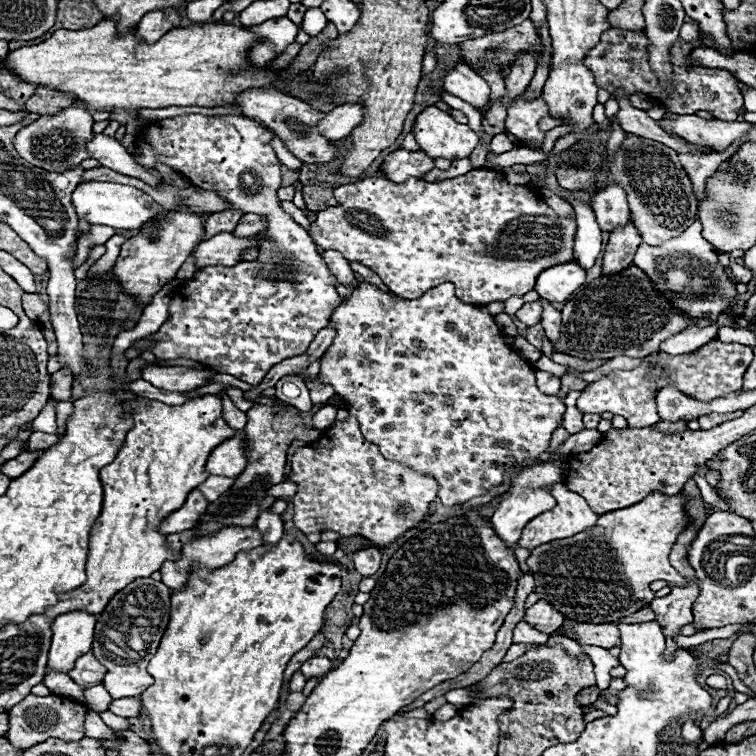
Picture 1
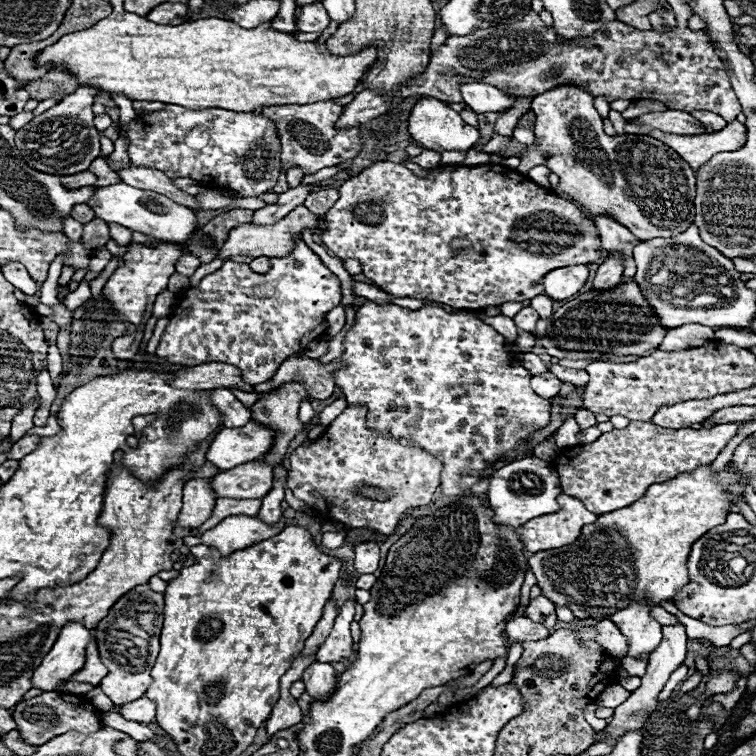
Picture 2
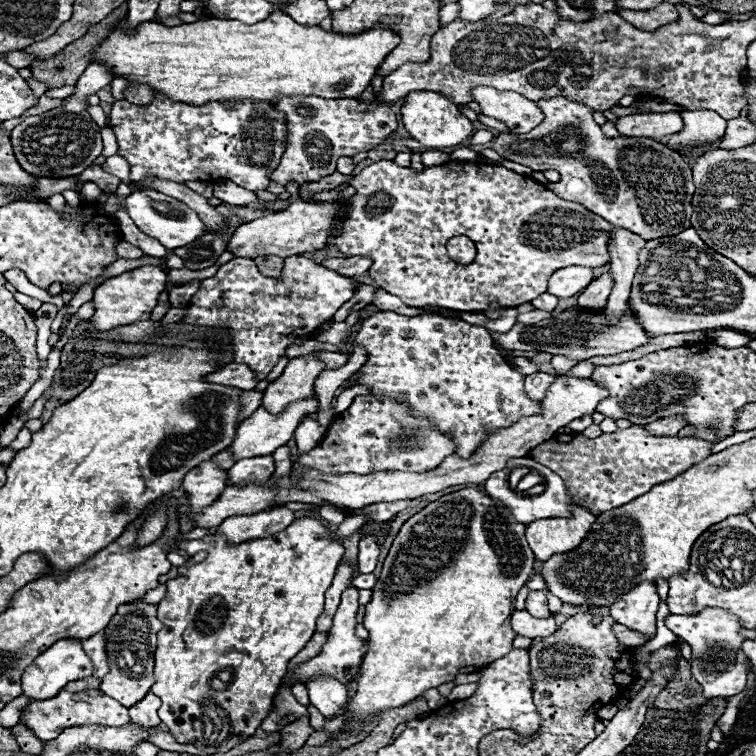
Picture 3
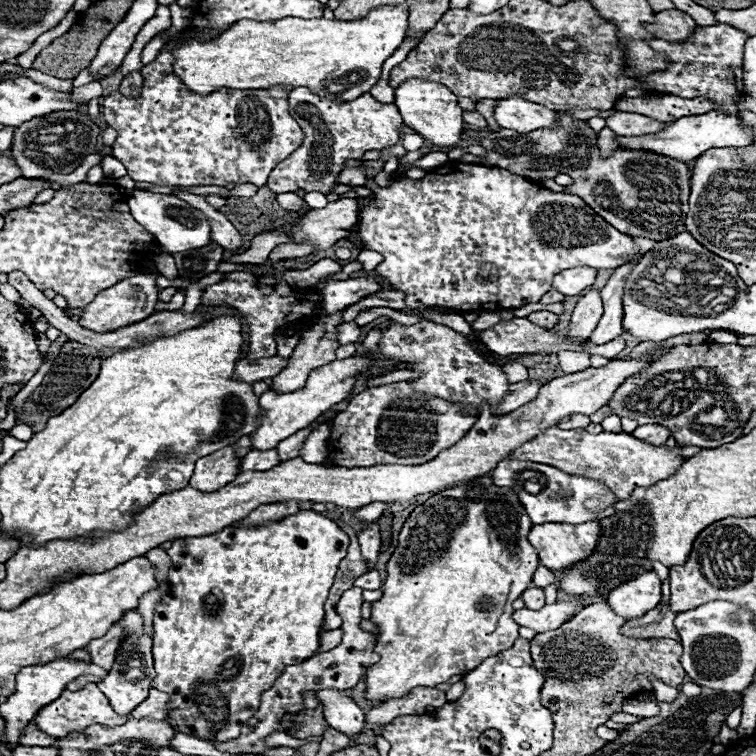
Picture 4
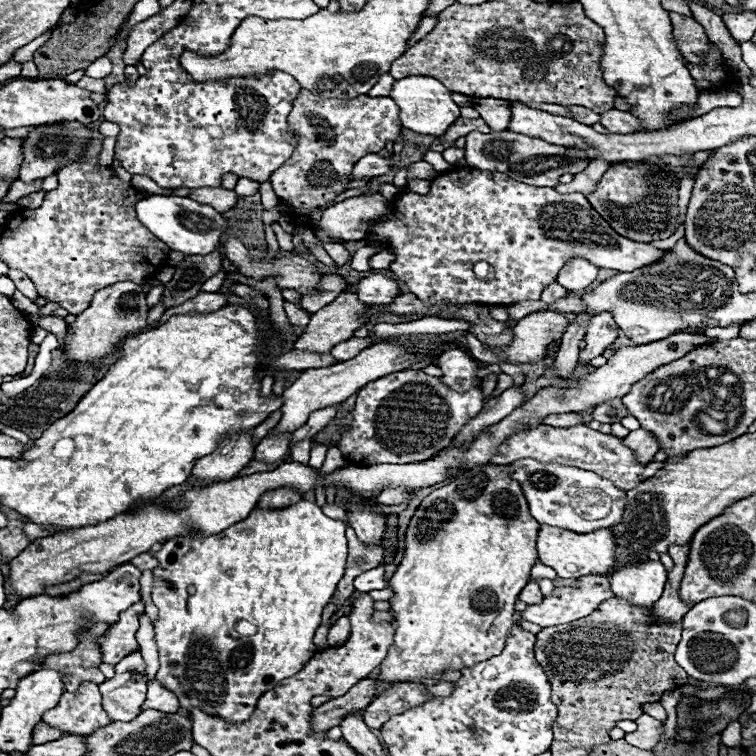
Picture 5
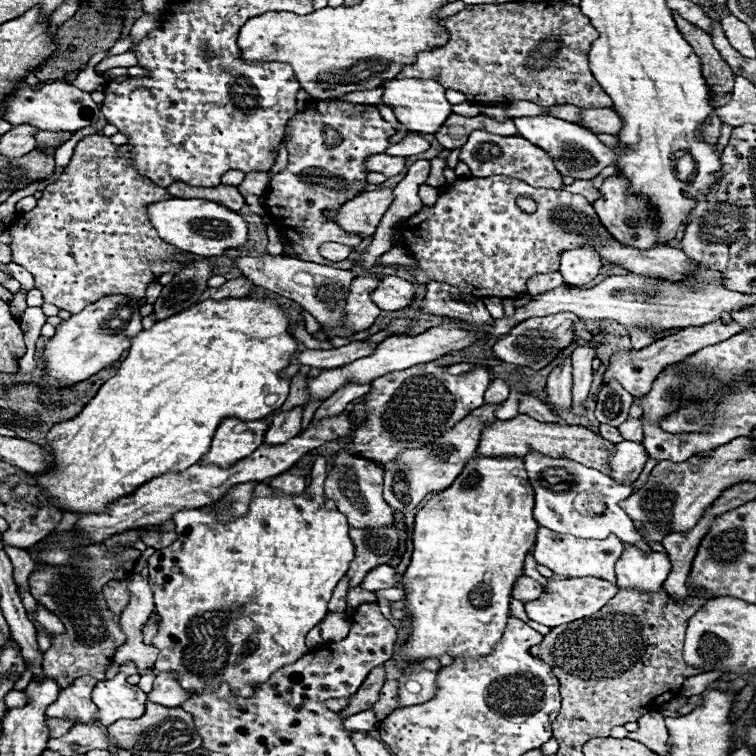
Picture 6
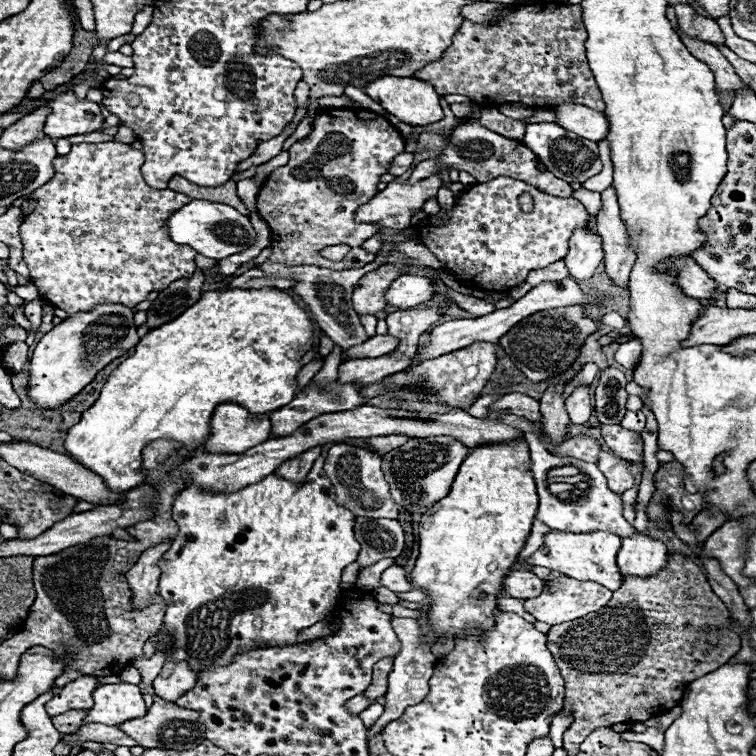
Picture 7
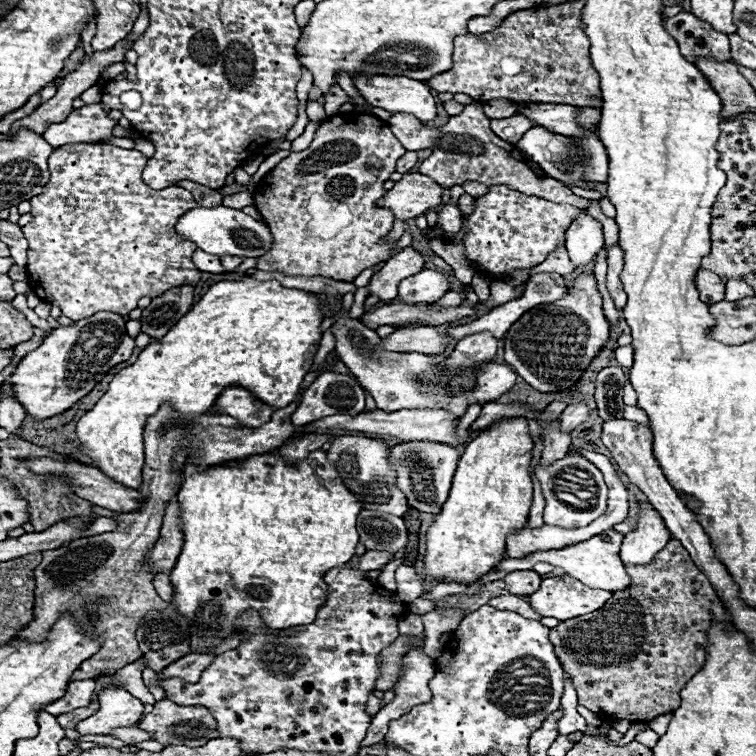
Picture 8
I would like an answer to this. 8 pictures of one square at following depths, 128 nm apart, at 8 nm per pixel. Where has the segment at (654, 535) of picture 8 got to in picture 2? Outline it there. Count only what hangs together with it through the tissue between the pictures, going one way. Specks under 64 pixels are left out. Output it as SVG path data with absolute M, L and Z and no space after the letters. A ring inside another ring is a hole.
M628 606L628 610L618 610L612 614L612 622L628 640L626 656L630 658L648 656L662 642L662 626L650 616L650 608L652 606Z

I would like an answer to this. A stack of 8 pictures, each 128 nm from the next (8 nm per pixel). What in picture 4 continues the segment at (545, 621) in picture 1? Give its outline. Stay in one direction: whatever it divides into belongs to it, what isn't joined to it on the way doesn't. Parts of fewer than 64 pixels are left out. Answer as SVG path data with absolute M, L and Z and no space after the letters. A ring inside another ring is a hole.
M530 586L528 590L524 590L522 600L526 602L526 608L540 610L544 606L544 590L542 588L536 588L536 586Z

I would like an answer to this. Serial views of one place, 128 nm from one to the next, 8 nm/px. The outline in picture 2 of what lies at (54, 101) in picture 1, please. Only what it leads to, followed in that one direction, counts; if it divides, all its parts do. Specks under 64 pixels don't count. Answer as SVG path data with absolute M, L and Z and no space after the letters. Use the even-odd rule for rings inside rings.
M50 70L48 74L44 74L44 78L30 82L26 86L26 92L30 94L30 98L42 102L52 96L64 98L64 96L72 94L76 88L78 88L76 78L72 78L72 74L64 74L64 70Z

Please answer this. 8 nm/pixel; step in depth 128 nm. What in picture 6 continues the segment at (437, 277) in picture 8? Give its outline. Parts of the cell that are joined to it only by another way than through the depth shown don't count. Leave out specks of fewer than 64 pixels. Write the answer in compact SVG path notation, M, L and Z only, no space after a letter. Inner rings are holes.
M396 276L380 278L380 284L372 290L372 300L380 310L402 310L410 306L416 296L416 288L412 282L406 282Z

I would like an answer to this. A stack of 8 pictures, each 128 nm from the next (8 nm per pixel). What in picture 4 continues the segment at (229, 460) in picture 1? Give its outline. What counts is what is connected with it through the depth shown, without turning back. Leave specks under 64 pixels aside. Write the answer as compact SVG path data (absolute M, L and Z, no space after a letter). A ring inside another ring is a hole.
M352 356L344 360L334 360L330 364L324 364L316 370L312 370L304 390L292 392L292 394L276 394L274 390L268 390L266 394L260 396L260 410L262 414L258 416L258 426L250 434L252 446L250 450L272 450L278 446L278 442L286 440L294 432L310 426L322 412L332 408L334 404L342 402L354 384L354 376L360 374L370 366L370 356Z

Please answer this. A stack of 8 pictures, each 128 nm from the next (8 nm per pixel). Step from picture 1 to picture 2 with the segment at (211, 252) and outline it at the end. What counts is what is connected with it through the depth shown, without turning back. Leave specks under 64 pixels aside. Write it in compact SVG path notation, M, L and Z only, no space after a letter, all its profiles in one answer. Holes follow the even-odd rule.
M296 206L286 218L278 220L276 224L270 224L270 226L242 224L242 226L230 230L226 242L222 244L222 248L218 250L216 256L222 260L234 260L234 262L242 262L242 264L248 264L258 256L268 256L268 258L284 256L292 250L292 238L300 236L304 228L312 228L314 232L318 232L318 222L320 222L320 216L312 214L306 206Z

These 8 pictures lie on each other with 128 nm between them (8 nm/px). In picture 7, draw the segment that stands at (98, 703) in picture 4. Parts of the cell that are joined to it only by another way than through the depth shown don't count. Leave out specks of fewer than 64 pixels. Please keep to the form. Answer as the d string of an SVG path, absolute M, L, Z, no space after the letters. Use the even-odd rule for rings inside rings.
M76 678L46 704L50 716L64 714L68 710L90 710L94 706L92 690L98 686L98 678Z

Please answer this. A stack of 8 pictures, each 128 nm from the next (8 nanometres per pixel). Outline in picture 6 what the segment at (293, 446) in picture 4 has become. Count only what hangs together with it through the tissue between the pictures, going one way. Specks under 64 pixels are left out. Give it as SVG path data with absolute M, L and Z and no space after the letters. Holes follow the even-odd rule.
M364 384L364 386L346 386L344 390L338 390L332 398L328 398L328 400L324 400L324 402L320 404L320 408L318 408L316 414L314 414L314 420L318 420L318 418L328 418L328 416L336 416L336 414L344 412L346 406L348 406L352 400L360 398L368 388L370 388L370 384Z

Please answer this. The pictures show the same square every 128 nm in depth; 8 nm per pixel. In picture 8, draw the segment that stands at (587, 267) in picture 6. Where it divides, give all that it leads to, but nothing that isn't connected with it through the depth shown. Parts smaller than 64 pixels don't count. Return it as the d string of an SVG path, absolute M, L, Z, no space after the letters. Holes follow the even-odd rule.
M582 212L566 232L566 250L574 266L588 266L604 248L602 226L586 212Z

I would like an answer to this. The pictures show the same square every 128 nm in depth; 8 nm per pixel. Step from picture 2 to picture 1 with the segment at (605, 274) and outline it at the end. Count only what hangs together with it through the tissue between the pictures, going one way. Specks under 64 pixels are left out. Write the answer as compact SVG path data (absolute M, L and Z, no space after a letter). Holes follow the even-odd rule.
M628 220L624 226L614 230L606 244L602 272L614 274L616 270L624 270L624 266L630 266L640 242L642 242L642 236L638 228L632 226L632 220Z

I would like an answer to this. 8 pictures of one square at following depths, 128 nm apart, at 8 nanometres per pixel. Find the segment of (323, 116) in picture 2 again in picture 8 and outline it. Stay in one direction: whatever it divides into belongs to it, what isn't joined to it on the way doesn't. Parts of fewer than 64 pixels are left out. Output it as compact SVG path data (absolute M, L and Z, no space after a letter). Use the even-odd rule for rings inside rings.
M352 112L326 118L316 130L312 144L302 152L290 152L288 158L262 178L254 192L254 206L274 236L272 248L258 258L256 268L296 276L322 274L326 278L352 282L362 270L386 260L390 248L396 244L384 244L380 240L392 230L394 218L388 210L376 210L376 200L384 196L386 190L382 184L396 172L396 162L404 152L404 146L390 132L388 124L372 114Z

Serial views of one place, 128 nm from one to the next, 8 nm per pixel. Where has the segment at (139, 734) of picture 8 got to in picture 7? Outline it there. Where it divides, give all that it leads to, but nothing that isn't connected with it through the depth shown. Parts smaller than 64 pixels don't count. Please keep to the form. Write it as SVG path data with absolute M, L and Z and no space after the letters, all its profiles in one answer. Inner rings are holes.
M84 724L80 726L76 732L72 734L66 734L62 736L60 740L62 744L74 748L82 748L82 742L110 742L110 744L116 744L116 746L136 746L136 742L132 742L132 738L124 736L122 730L118 730L116 726L106 726L106 724Z

